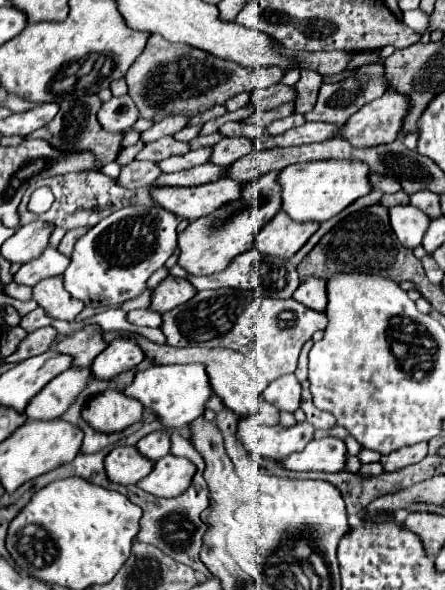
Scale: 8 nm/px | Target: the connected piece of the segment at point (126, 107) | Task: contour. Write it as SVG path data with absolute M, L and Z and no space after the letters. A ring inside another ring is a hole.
M129 95L123 97L111 97L107 103L103 103L103 107L97 113L99 123L103 125L105 131L119 131L125 133L127 129L131 129L135 125L135 121L139 119L139 111L135 109L135 103L131 101Z

